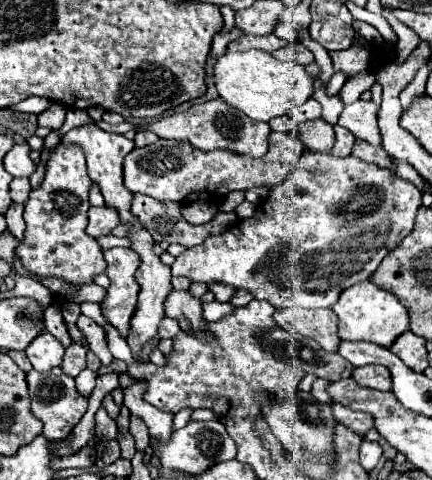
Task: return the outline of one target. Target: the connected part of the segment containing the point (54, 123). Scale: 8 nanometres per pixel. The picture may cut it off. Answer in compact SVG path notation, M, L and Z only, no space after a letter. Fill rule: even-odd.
M53 103L49 109L39 113L39 127L47 127L47 129L55 131L63 123L65 123L65 107L59 103Z

